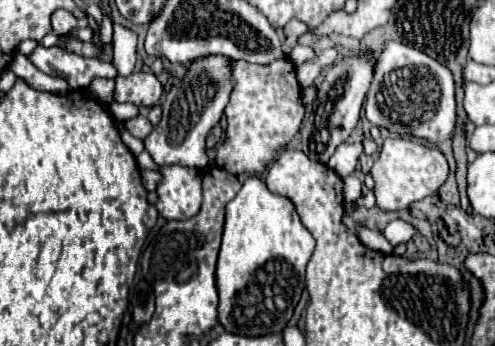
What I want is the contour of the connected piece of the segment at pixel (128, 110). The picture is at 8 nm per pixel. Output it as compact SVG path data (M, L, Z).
M111 103L109 105L109 111L121 121L121 119L129 119L129 117L135 117L139 111L137 111L137 107L135 105L131 105L131 103L125 103L125 105L121 105L121 103Z

